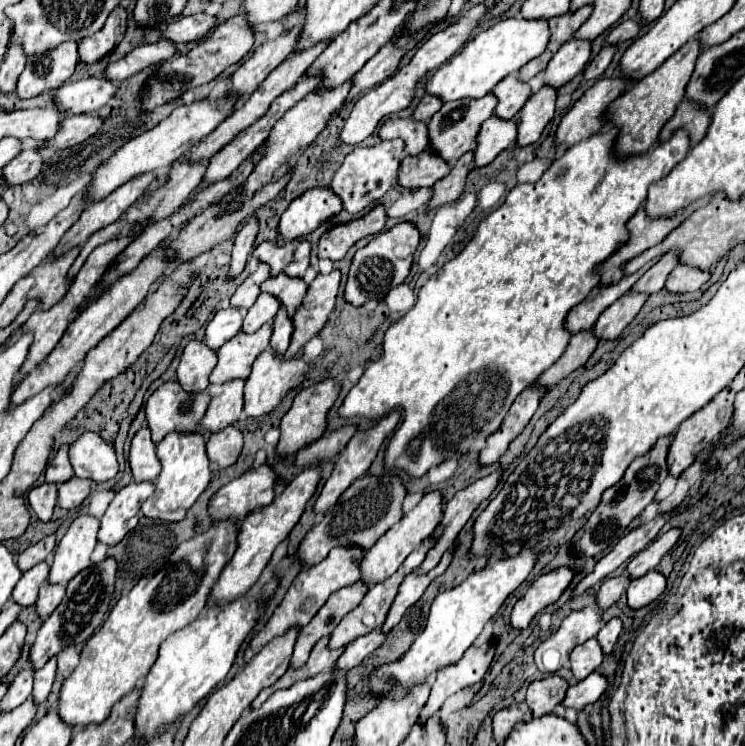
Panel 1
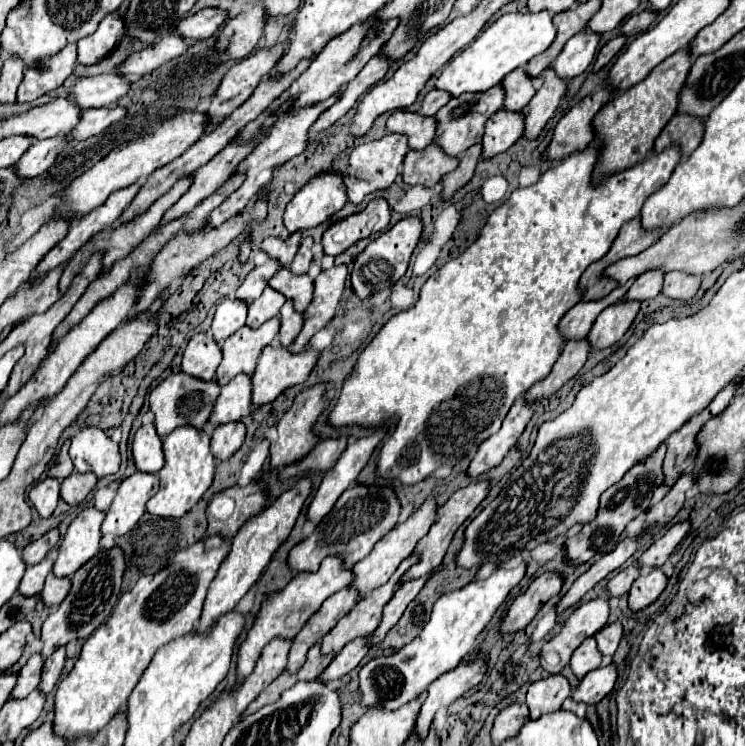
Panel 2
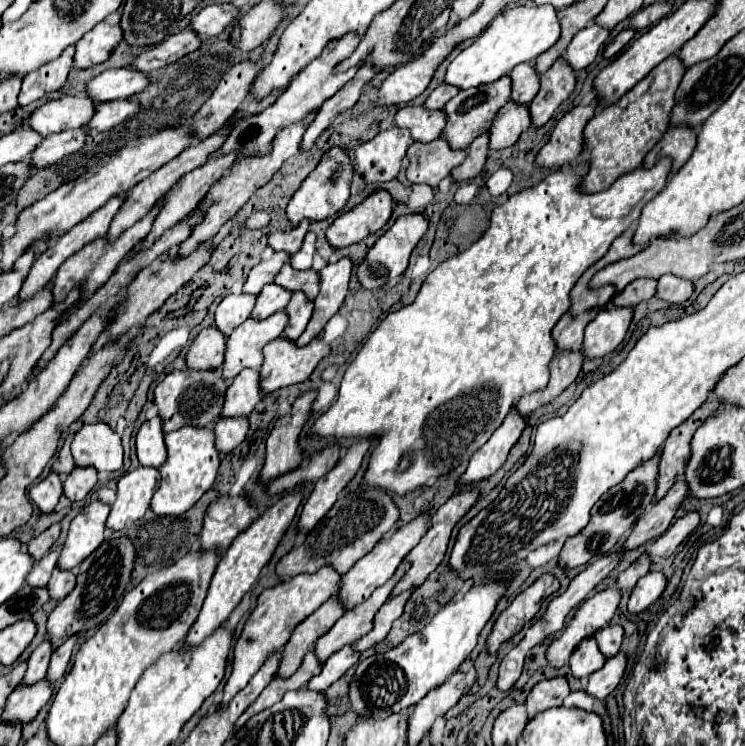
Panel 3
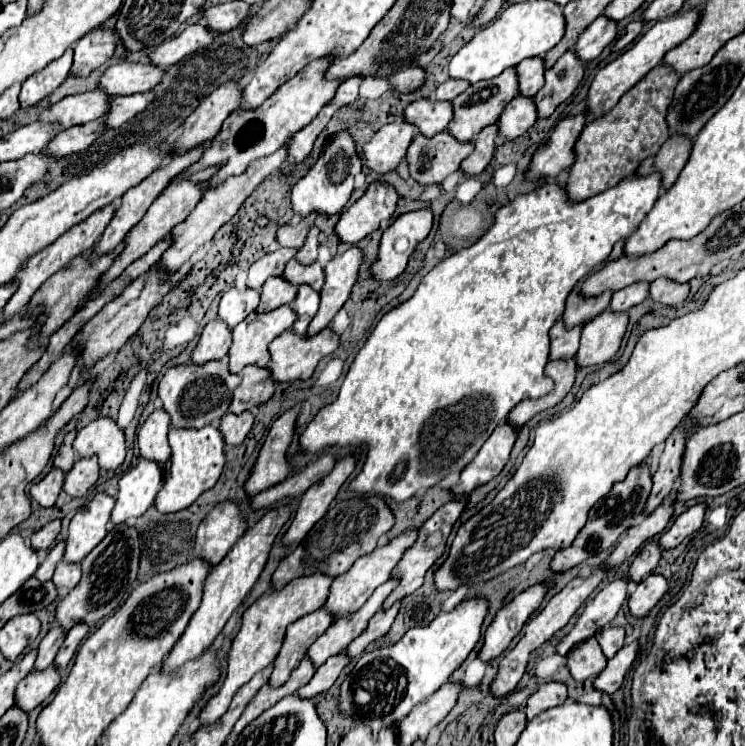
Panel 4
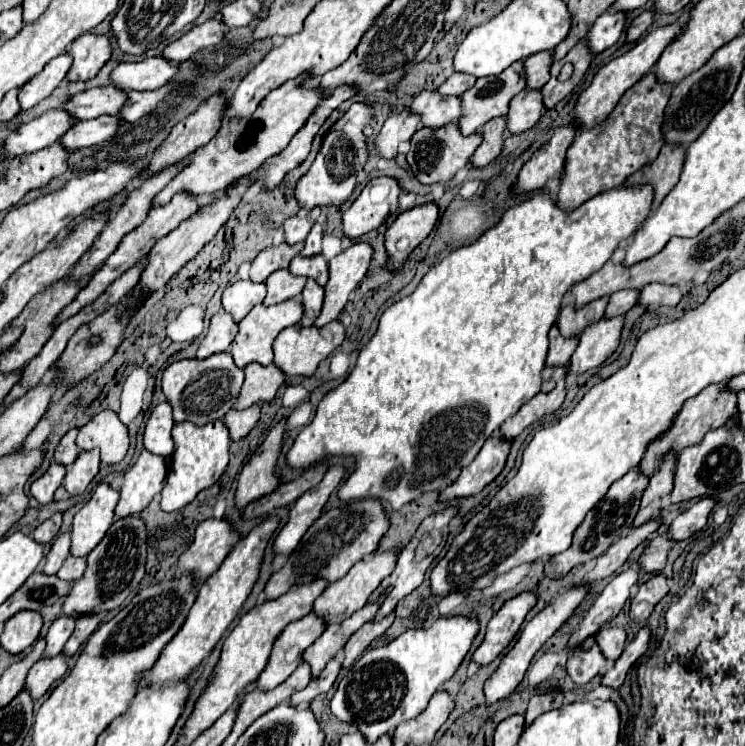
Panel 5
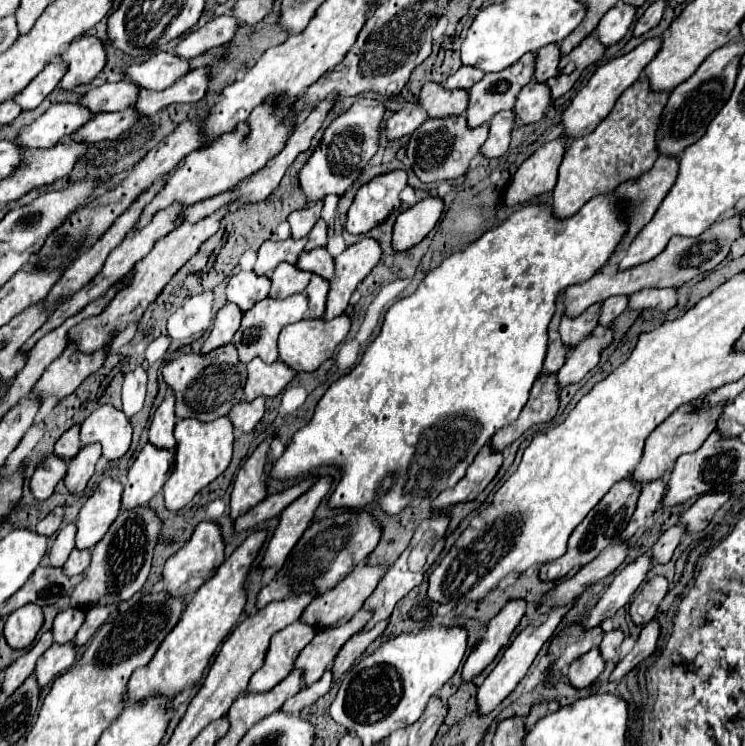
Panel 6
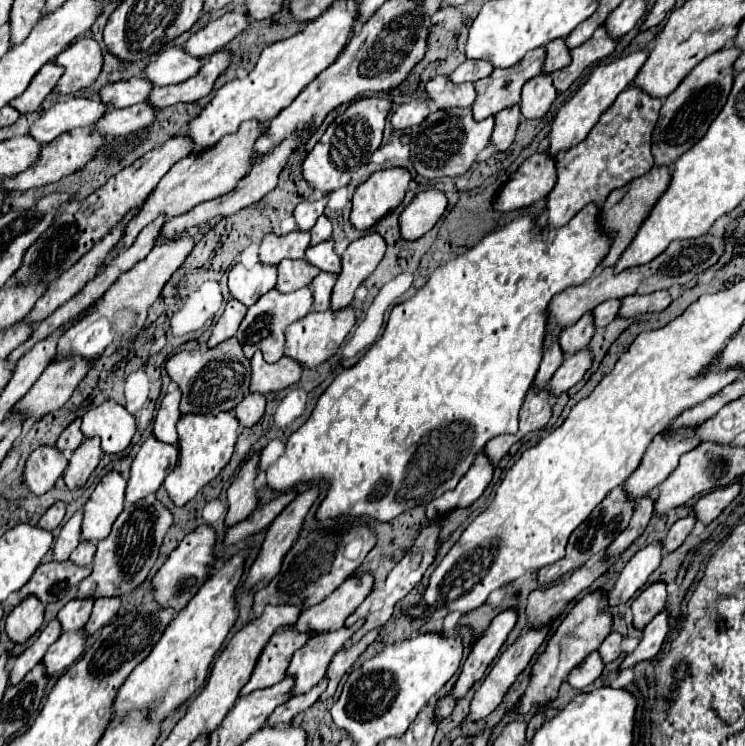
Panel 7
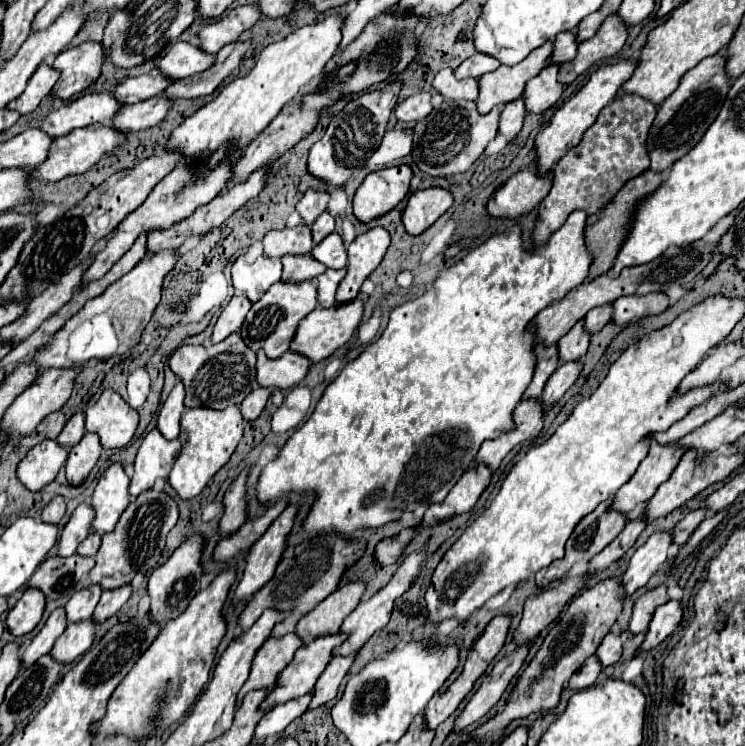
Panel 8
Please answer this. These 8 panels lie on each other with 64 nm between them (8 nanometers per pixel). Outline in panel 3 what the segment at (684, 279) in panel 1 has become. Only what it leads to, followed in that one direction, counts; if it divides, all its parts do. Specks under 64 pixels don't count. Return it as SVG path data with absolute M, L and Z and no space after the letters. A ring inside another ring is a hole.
M666 274L662 278L658 278L658 290L656 290L656 298L672 302L672 304L682 304L690 298L694 290L694 284L690 280L682 280L678 276Z

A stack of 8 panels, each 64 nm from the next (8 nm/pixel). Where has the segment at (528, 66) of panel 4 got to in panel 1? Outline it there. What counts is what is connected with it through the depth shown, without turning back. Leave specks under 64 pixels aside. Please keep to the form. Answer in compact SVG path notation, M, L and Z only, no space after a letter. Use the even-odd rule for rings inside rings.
M510 74L508 78L504 78L504 82L500 82L500 86L496 86L496 90L492 92L498 96L496 116L500 118L514 118L524 106L524 102L532 96L530 86L526 82L520 82L516 74Z

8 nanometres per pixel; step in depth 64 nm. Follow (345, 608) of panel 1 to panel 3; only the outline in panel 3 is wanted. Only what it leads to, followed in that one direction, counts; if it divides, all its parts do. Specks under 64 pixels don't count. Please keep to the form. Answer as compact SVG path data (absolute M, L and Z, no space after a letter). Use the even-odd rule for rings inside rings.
M330 598L314 614L310 614L300 626L296 626L296 630L292 630L292 638L282 648L282 660L276 676L290 678L302 664L304 654L314 646L316 638L326 634L342 614L344 608L340 606L340 602Z

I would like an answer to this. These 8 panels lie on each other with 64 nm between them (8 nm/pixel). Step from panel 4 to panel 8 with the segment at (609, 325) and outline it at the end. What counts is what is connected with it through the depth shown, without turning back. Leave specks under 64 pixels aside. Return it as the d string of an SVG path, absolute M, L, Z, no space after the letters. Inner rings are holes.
M568 362L568 364L558 366L558 370L548 378L548 382L544 386L544 394L540 398L544 412L548 412L564 396L564 392L576 382L580 370L582 370L580 362Z

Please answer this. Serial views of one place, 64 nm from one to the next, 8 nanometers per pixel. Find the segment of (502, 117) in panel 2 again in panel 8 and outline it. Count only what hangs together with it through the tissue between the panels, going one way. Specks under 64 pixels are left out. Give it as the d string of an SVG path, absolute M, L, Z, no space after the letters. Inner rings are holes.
M548 64L536 78L526 82L522 96L526 100L528 112L544 112L558 102L558 98L564 92L564 84L558 82L558 78L556 78L558 70L560 70L560 66Z

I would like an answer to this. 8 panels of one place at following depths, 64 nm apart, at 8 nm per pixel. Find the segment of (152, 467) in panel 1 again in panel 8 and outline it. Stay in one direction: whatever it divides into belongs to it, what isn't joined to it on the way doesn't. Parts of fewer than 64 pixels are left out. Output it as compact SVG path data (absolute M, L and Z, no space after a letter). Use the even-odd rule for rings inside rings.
M178 380L176 386L172 388L168 400L164 402L160 414L158 414L158 430L162 432L164 438L172 440L178 438L180 434L180 418L184 414L184 384Z

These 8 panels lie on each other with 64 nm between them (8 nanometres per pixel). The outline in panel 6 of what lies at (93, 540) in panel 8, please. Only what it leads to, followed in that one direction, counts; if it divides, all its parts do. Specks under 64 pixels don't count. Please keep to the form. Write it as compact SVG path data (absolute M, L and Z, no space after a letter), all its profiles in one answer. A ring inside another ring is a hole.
M90 548L88 550L72 550L70 558L64 564L66 574L80 574L86 572L86 568L90 566Z

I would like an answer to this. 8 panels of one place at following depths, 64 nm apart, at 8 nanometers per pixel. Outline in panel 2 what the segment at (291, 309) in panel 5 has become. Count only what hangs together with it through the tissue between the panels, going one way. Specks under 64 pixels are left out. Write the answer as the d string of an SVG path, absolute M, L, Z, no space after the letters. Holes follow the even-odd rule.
M270 318L260 328L242 326L240 330L236 330L236 334L228 336L222 342L224 360L216 372L218 384L220 386L228 384L240 372L252 374L262 354L262 348L268 346L278 332L280 332L280 318Z

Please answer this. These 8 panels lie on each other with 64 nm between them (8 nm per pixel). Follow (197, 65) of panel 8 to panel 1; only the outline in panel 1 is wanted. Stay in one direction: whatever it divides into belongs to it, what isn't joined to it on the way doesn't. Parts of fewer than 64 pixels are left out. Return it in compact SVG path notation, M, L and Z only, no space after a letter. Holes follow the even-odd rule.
M90 76L60 86L54 94L54 102L68 114L84 114L102 108L110 98L114 98L116 92L118 84L108 82L104 76Z

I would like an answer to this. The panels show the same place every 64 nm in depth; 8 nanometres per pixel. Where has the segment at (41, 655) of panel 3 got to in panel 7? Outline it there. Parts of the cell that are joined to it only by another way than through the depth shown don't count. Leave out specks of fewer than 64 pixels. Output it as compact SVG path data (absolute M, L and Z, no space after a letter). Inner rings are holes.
M74 598L72 602L68 602L60 612L58 612L58 620L62 622L62 630L78 630L82 628L92 612L96 598Z

